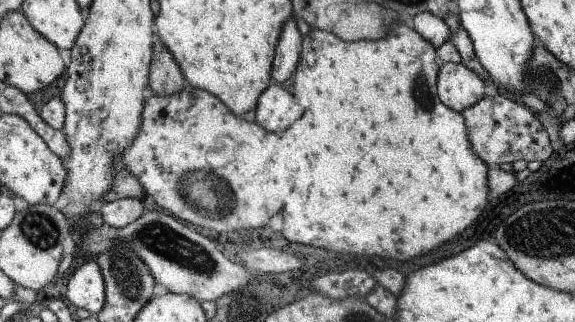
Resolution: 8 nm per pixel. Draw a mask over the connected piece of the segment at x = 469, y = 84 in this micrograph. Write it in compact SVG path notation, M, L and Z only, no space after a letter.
M442 62L440 67L436 85L441 101L449 109L462 113L483 99L487 82L481 80L463 62Z

